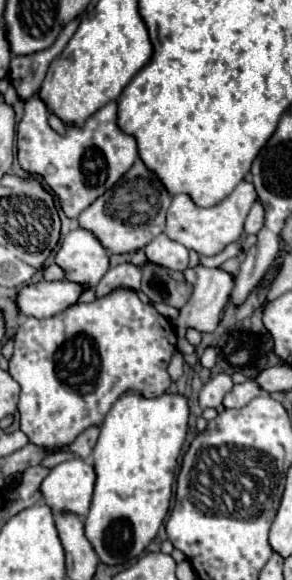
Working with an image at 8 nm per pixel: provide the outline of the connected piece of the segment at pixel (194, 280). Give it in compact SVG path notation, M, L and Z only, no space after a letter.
M195 266L195 268L187 268L185 270L185 278L187 282L193 286L193 294L189 298L189 302L181 308L181 314L175 322L177 334L185 336L187 328L195 328L199 332L213 332L219 324L221 318L221 310L225 308L229 294L233 290L233 274L225 272L223 268L205 268L205 266Z

